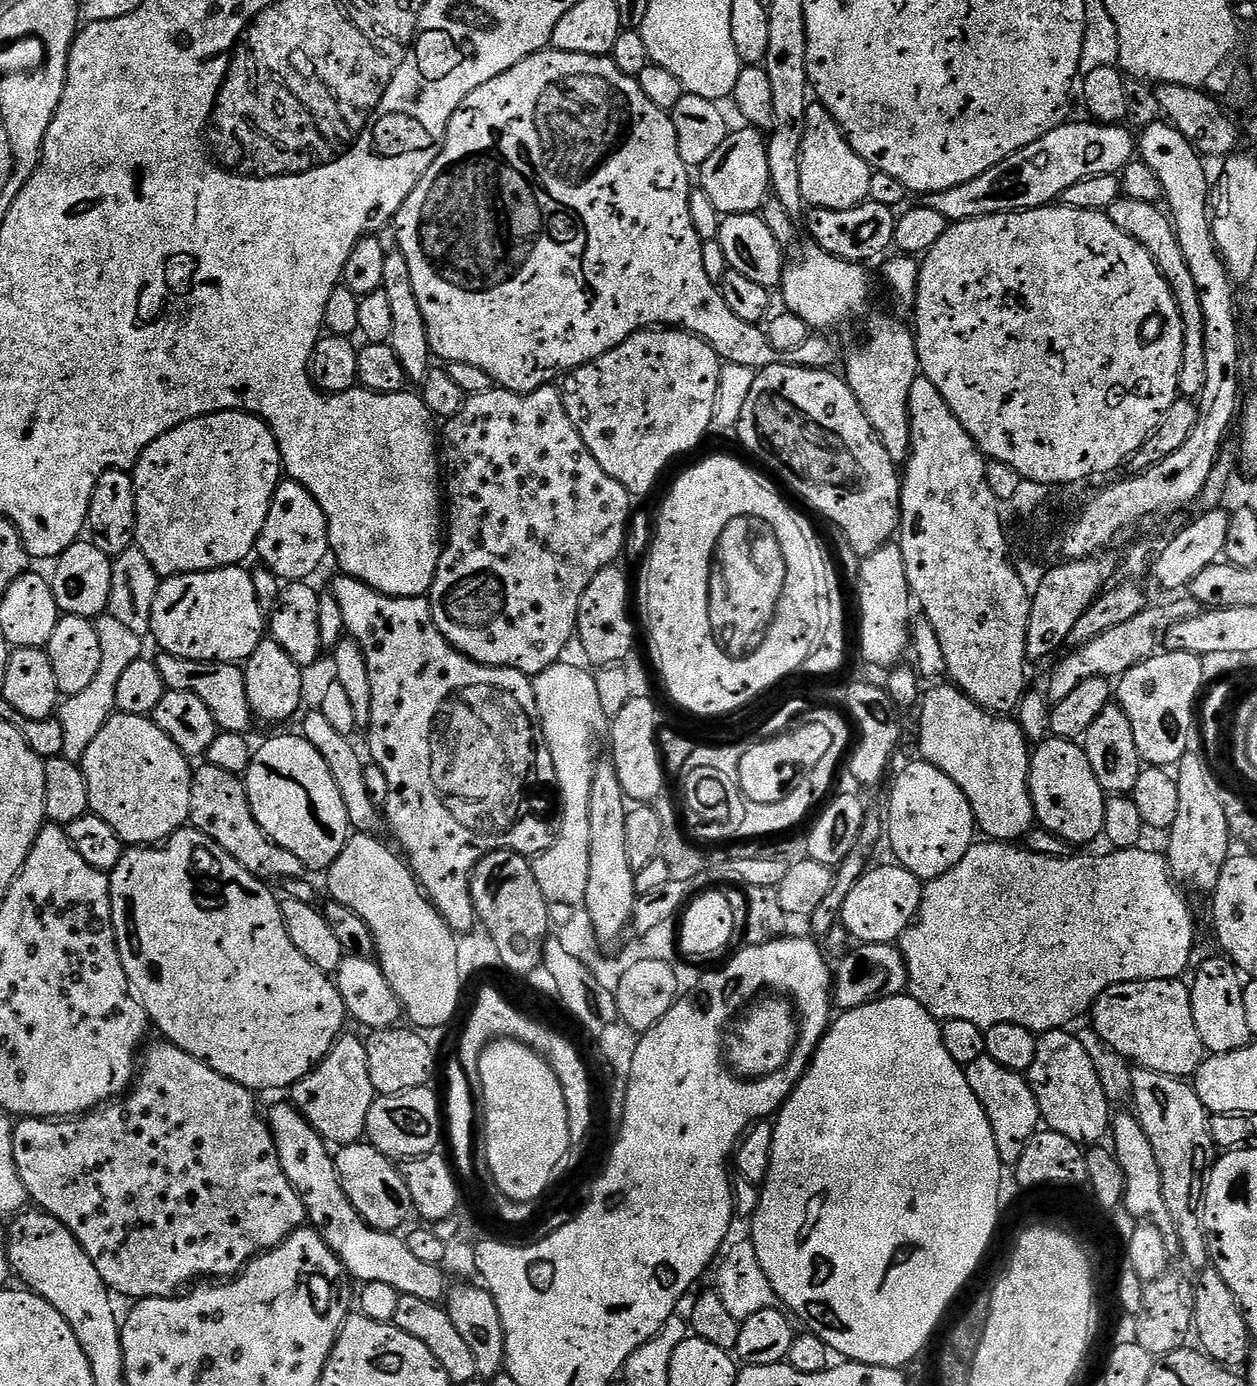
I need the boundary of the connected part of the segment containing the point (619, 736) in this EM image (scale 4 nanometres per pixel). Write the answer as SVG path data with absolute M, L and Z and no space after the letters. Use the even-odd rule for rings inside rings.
M633 695L622 706L617 716L611 717L612 752L610 758L618 770L618 782L622 782L625 797L632 802L652 802L664 788L666 769L660 759L658 729L661 727L660 716L656 713L656 704L648 696Z

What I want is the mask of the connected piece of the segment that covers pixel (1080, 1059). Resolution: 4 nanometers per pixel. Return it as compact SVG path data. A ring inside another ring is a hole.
M1057 1030L1054 1032L1039 1033L1036 1042L1036 1053L1034 1054L1034 1066L1026 1074L1029 1086L1034 1090L1036 1101L1040 1107L1041 1121L1051 1131L1058 1134L1066 1134L1076 1144L1081 1146L1096 1146L1100 1140L1109 1135L1110 1132L1110 1101L1102 1090L1102 1084L1098 1082L1098 1072L1094 1070L1094 1062L1090 1062L1090 1054L1086 1054L1079 1035L1068 1030Z

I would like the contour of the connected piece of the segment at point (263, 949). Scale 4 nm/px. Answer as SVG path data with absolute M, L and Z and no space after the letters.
M185 826L169 836L159 846L132 846L125 851L118 866L110 873L108 881L112 895L112 921L116 931L118 950L122 966L132 983L132 991L148 1012L149 1021L161 1032L169 1044L177 1044L183 1052L189 1052L204 1064L209 1064L218 1074L238 1082L243 1088L251 1088L253 1093L272 1092L275 1088L291 1089L306 1074L310 1074L326 1058L326 1054L336 1045L345 1031L346 1013L342 994L338 994L336 981L329 973L318 970L310 958L305 958L302 950L290 942L286 922L282 918L281 901L271 892L265 881L259 880L250 870L243 868L237 860L230 858L218 842L209 840L197 828Z

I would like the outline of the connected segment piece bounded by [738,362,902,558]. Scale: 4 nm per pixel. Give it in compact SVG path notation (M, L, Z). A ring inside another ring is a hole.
M772 364L768 368L759 369L754 378L754 386L750 386L750 394L746 398L746 406L742 406L738 433L740 440L765 464L768 468L773 468L806 503L812 508L817 508L828 520L833 520L835 527L849 539L850 546L860 558L874 554L883 544L889 543L897 535L900 526L900 485L902 483L901 473L898 465L886 454L886 446L876 437L876 431L870 426L866 414L862 414L862 406L858 406L858 398L850 390L848 381L835 376L835 371L823 368L799 368L793 364Z

